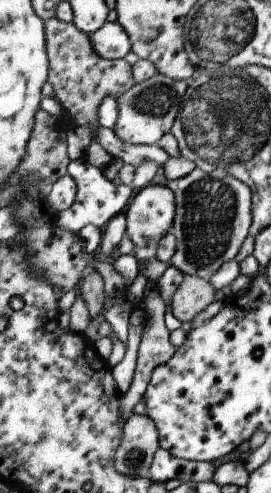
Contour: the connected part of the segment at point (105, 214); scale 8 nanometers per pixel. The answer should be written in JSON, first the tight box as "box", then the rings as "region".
{"box":[53,157,132,233],"region":[[[84,157],[69,161],[66,174],[74,180],[75,196],[73,202],[65,210],[57,212],[53,223],[56,228],[76,233],[81,227],[92,224],[102,229],[112,216],[126,209],[126,205],[132,197],[129,186],[120,183],[114,184],[106,180],[101,169],[91,166]]]}

